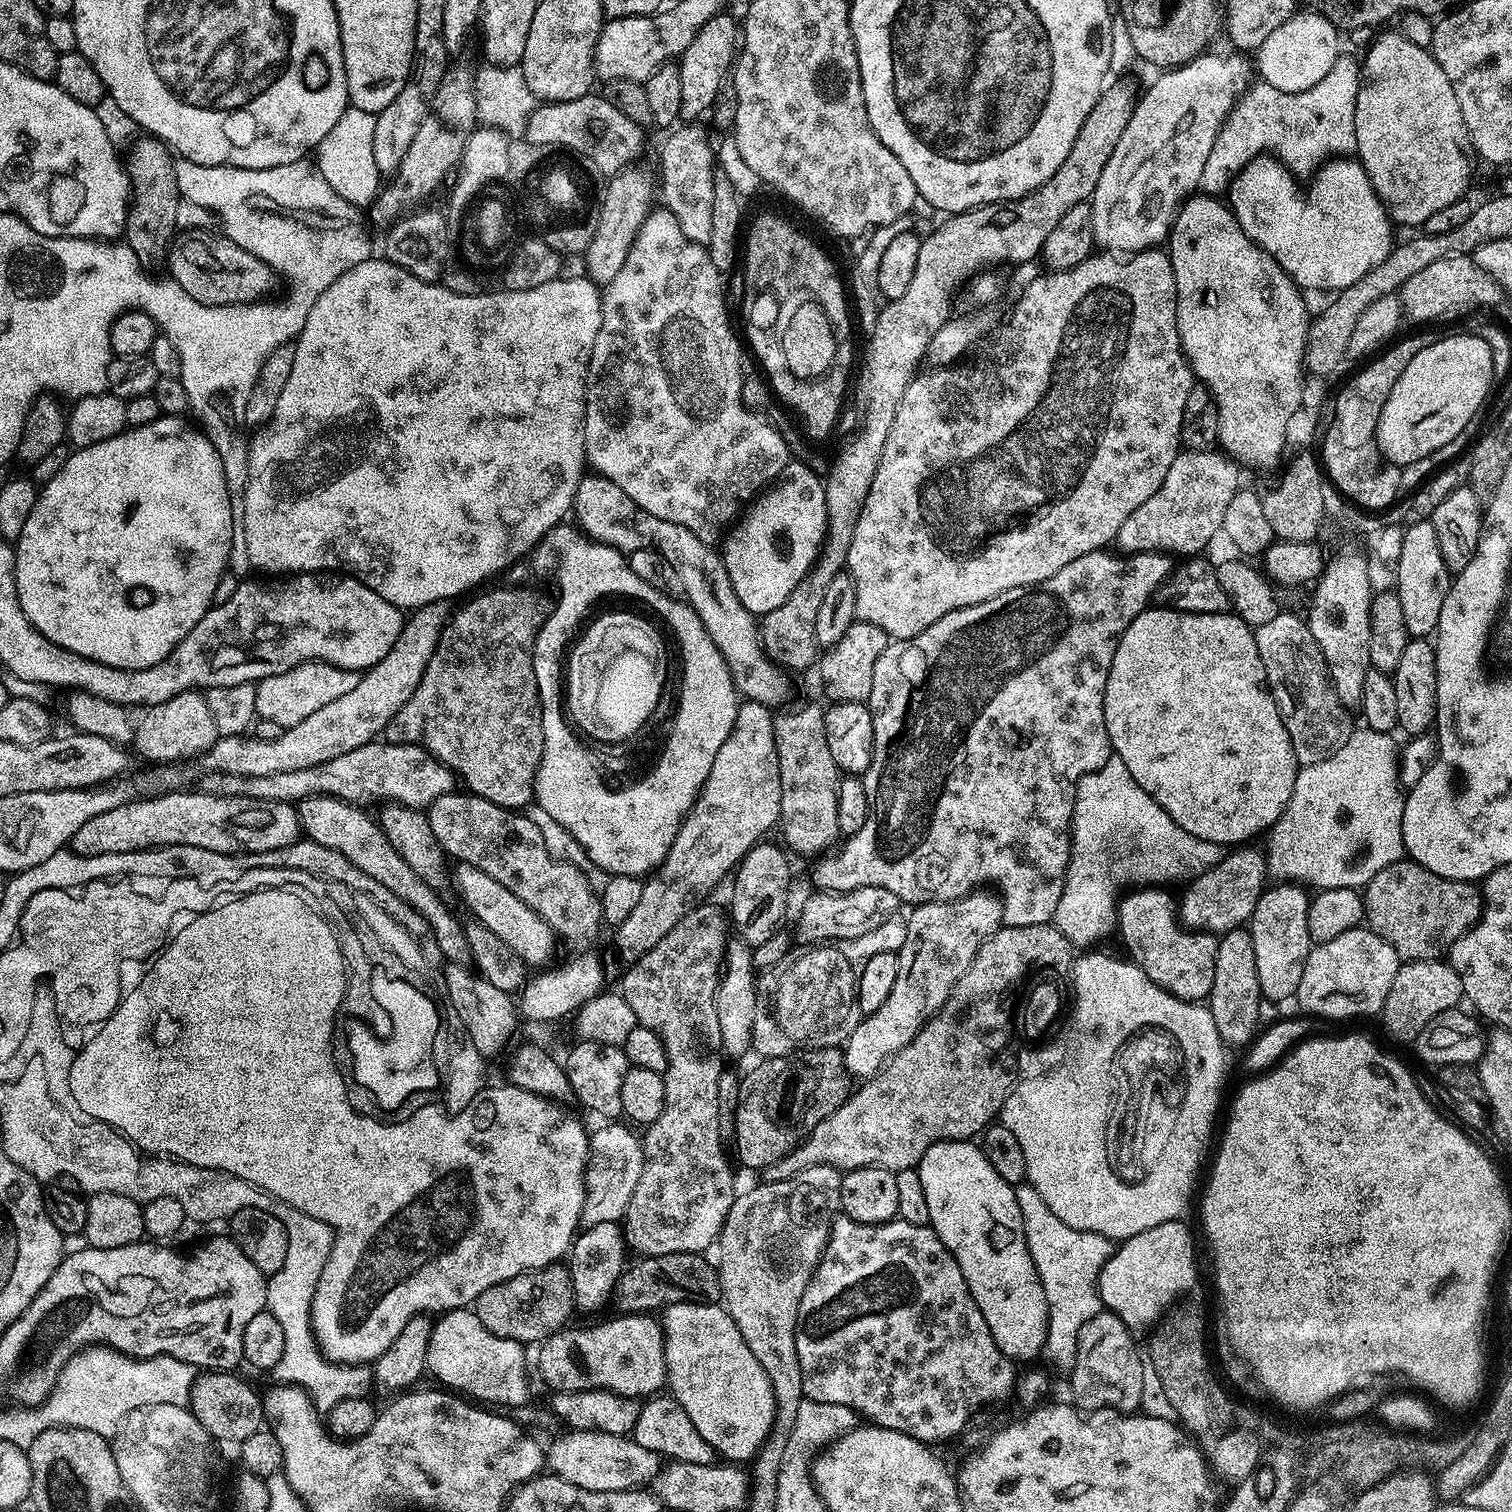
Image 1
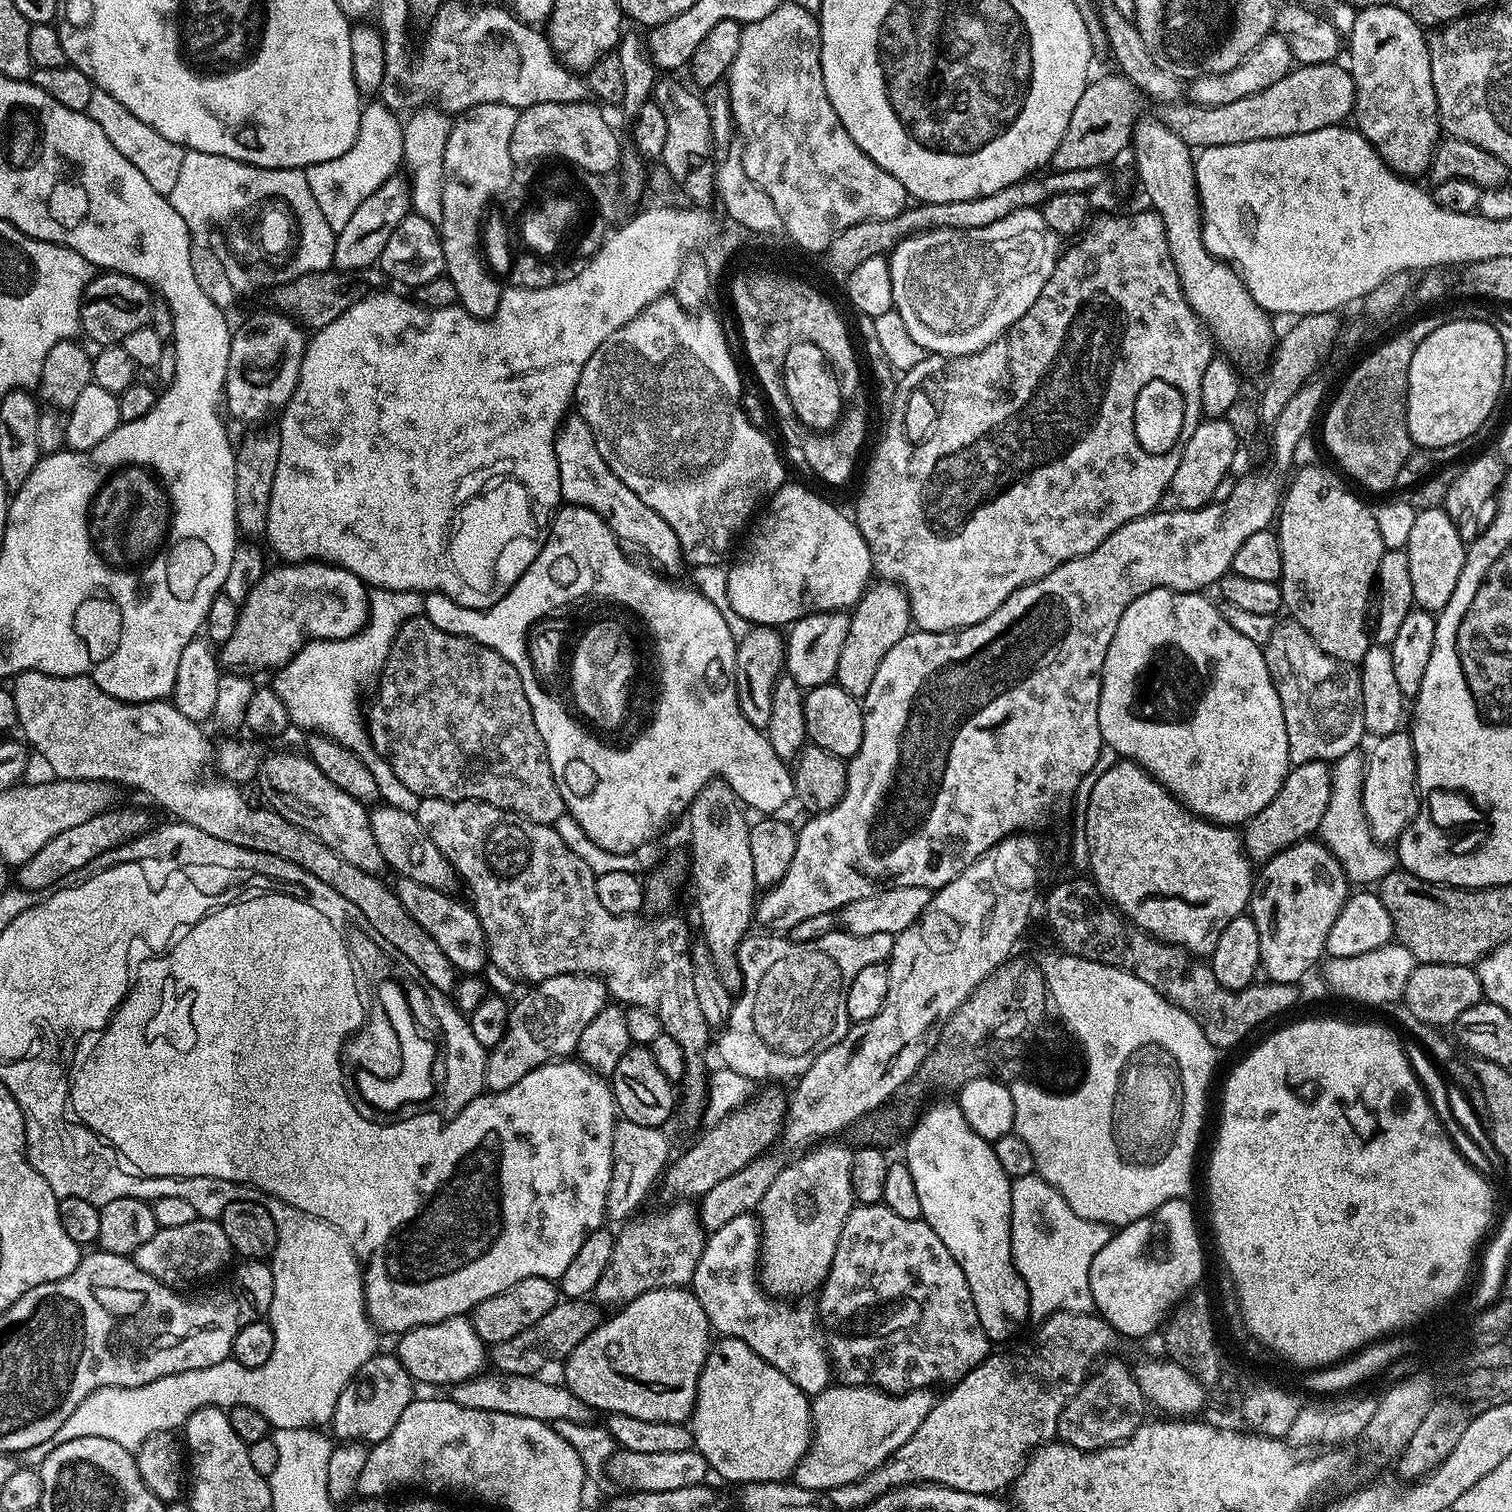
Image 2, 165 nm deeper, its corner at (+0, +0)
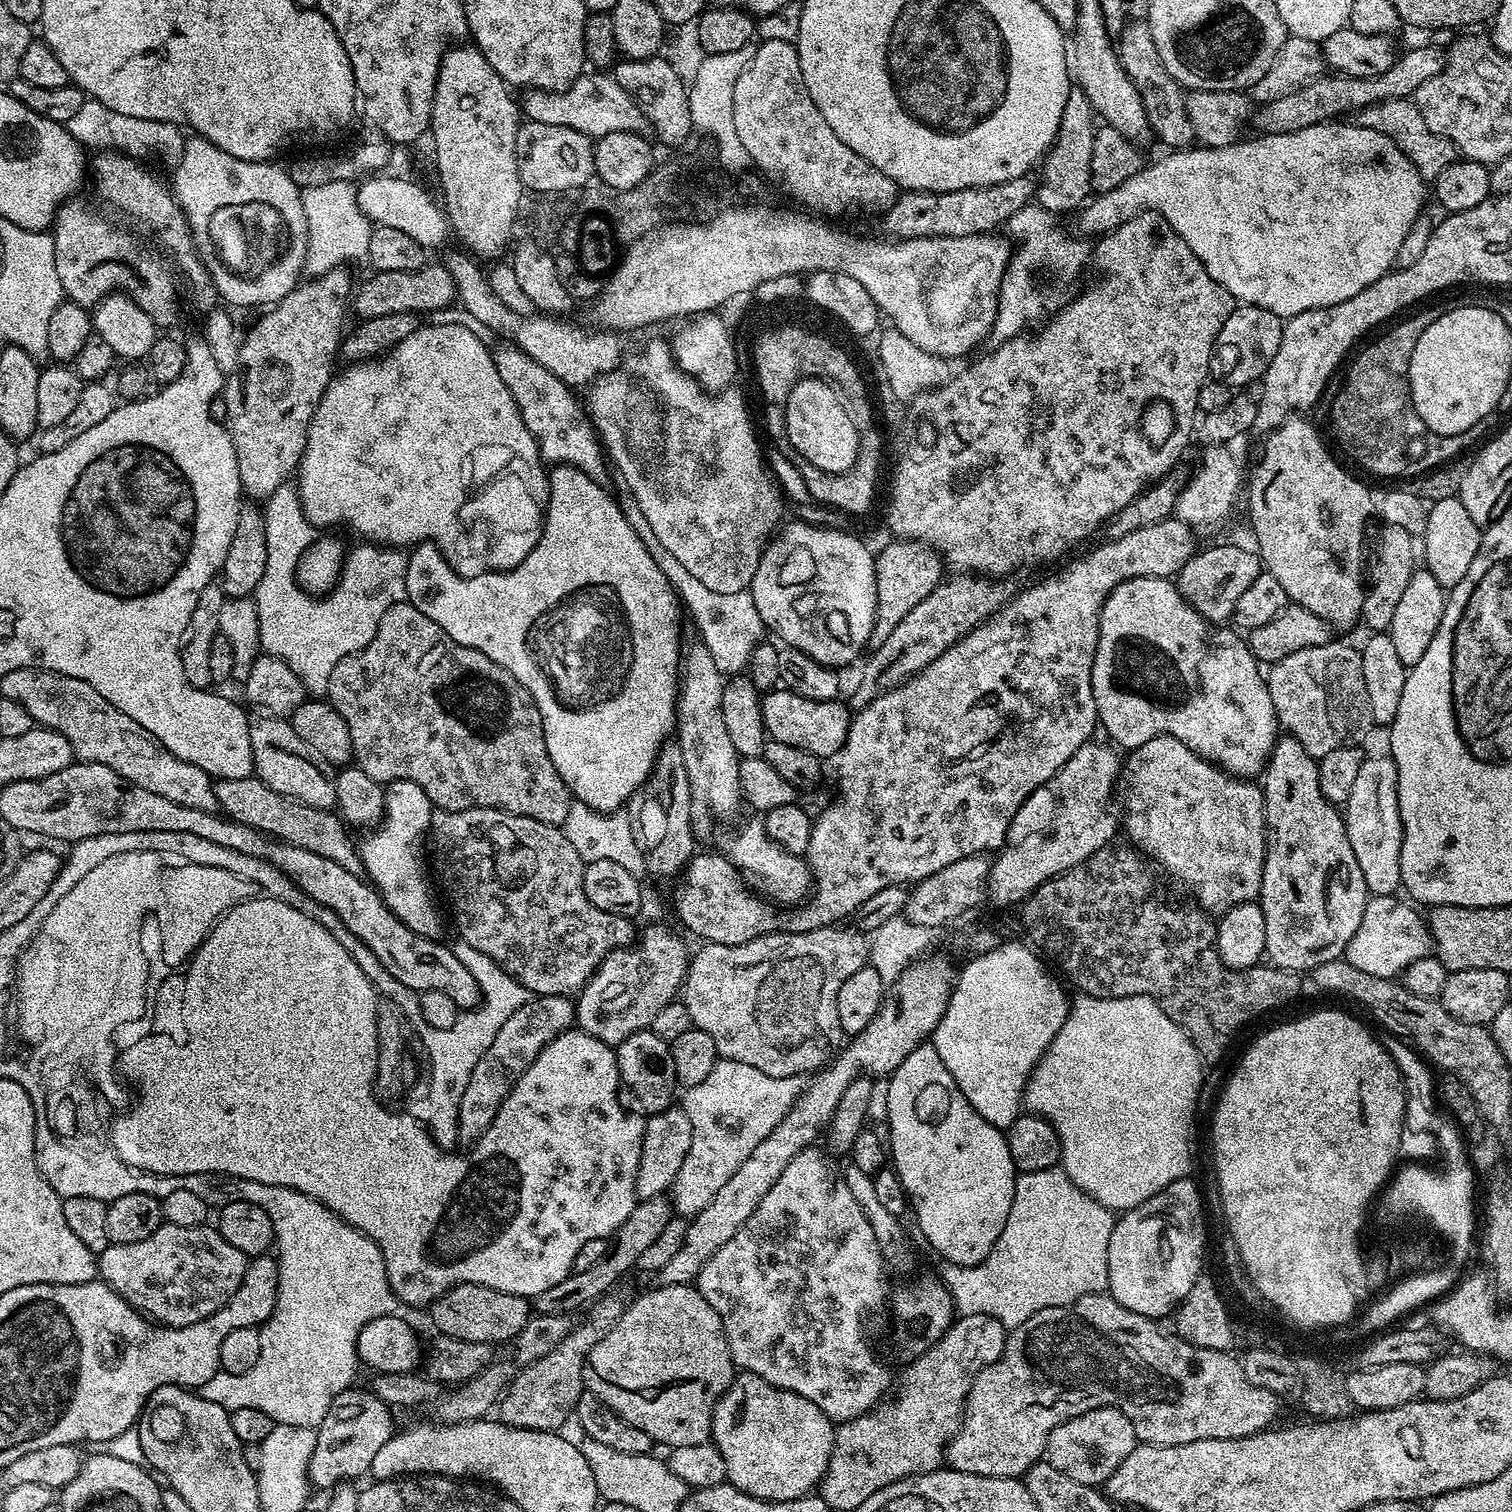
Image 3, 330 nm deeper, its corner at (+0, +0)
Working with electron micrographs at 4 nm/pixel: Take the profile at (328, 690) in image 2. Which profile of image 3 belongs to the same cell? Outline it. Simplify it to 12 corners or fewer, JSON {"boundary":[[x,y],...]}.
{"boundary":[[295,483],[262,508],[252,599],[265,655],[312,698],[403,604],[408,557],[360,542],[323,598],[296,567],[314,539]]}

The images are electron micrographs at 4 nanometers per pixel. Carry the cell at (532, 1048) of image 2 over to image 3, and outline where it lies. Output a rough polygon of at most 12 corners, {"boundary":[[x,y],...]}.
{"boundary":[[536,996],[502,1022],[458,1102],[476,1144],[547,1044],[573,1027],[569,997]]}

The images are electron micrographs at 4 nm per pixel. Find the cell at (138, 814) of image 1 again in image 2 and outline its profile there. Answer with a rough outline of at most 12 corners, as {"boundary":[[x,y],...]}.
{"boundary":[[142,809],[98,814],[50,838],[19,865],[27,892],[149,831]]}

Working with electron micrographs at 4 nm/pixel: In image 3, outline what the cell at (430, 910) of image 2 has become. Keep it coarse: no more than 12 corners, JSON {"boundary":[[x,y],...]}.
{"boundary":[[255,775],[216,780],[227,819],[361,877],[334,812],[278,794]]}

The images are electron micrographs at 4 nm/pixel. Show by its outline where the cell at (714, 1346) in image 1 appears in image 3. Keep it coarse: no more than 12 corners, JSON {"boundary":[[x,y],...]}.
{"boundary":[[741,1371],[710,1440],[754,1498],[809,1495],[833,1421],[810,1398]]}

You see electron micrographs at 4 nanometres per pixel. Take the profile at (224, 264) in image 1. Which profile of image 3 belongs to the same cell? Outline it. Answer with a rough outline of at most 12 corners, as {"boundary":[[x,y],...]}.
{"boundary":[[443,263],[373,271],[354,292],[360,320],[440,312],[456,300]]}

